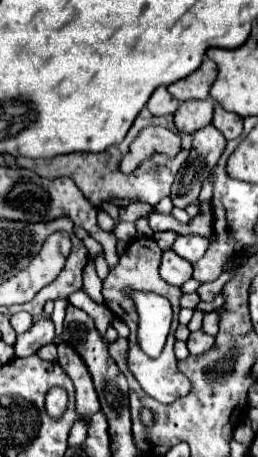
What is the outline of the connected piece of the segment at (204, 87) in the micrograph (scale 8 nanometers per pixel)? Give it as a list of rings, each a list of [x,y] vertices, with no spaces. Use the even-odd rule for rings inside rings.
[[[204,58],[202,66],[196,72],[192,72],[190,76],[186,76],[186,78],[170,84],[168,90],[180,102],[192,100],[192,98],[204,100],[210,94],[210,86],[216,80],[216,74],[218,74],[216,64],[210,58]]]

